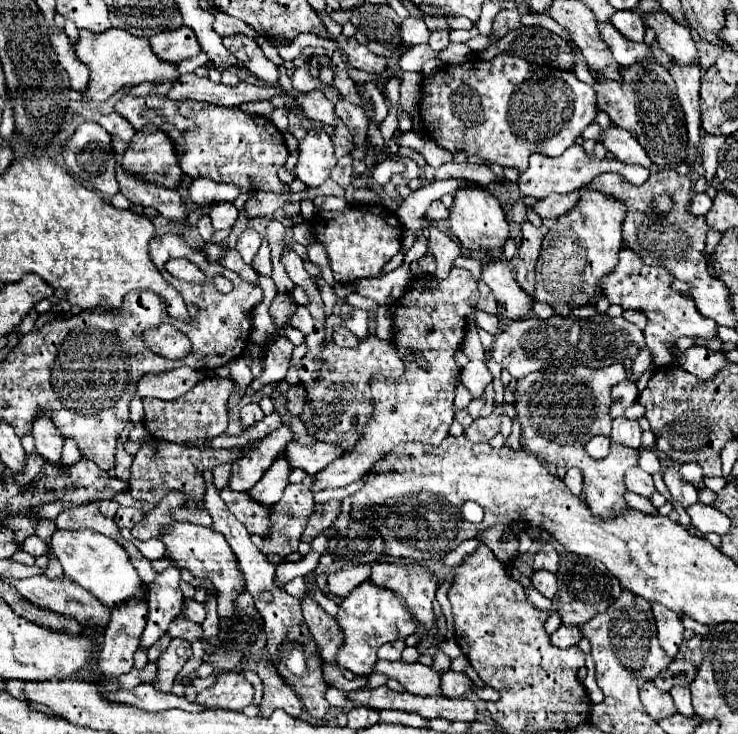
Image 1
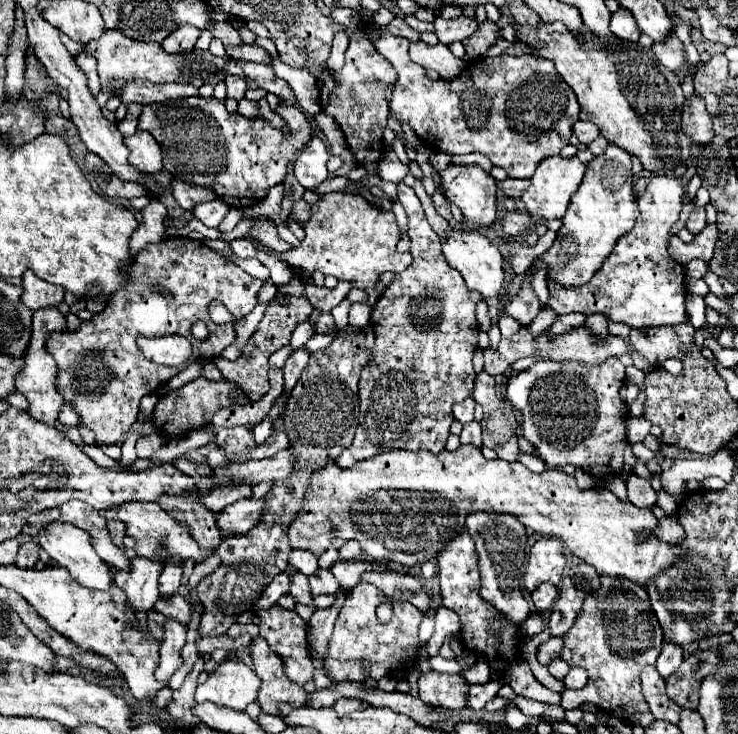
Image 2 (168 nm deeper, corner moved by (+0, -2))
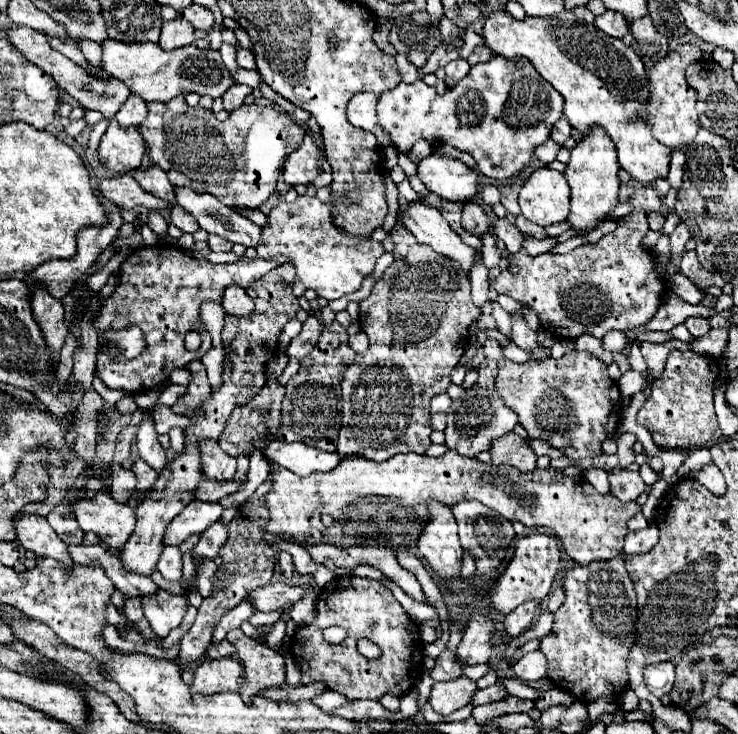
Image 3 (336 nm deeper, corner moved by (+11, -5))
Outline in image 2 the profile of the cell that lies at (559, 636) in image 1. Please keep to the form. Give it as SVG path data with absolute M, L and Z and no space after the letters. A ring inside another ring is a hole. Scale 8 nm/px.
M551 637L549 641L541 643L539 649L537 649L537 659L539 659L539 663L549 665L555 657L561 655L561 649L563 649L563 637Z

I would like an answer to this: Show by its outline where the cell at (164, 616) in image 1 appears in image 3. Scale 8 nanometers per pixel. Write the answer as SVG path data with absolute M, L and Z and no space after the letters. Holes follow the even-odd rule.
M176 546L164 548L164 552L158 560L158 572L170 582L182 578L182 552L180 552L180 548L176 548Z

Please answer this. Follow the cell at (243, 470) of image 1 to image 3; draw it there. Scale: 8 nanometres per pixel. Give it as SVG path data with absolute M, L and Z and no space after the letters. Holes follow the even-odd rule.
M190 502L166 528L164 546L180 546L188 536L204 532L208 526L218 522L222 514L222 506L218 502Z

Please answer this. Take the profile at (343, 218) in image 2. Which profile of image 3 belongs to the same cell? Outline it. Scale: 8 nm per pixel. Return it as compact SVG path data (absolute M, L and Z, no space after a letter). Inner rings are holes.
M298 196L292 204L288 202L280 202L276 204L270 214L266 216L266 226L262 226L262 240L260 240L260 248L258 256L260 258L270 258L274 254L288 254L294 268L296 268L296 282L294 282L294 296L302 296L306 290L316 290L318 296L326 298L326 300L336 300L342 298L344 294L356 292L362 284L362 280L374 270L374 264L378 260L380 254L384 254L384 248L380 242L372 240L372 238L348 238L342 230L338 230L332 224L332 204L322 204L316 196Z

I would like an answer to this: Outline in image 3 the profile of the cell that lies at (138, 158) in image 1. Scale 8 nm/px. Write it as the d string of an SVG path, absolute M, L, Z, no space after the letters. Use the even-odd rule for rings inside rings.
M110 118L98 154L102 166L112 174L134 172L144 156L144 138L140 136L138 128L120 128L120 124Z

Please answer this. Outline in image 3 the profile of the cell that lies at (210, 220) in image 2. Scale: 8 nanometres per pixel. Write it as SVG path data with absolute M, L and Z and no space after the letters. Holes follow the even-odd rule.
M174 206L174 208L170 210L170 222L172 222L174 226L178 226L182 232L188 232L188 234L194 234L194 232L198 230L196 220L194 220L188 212L184 212L180 206Z

